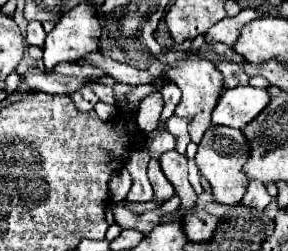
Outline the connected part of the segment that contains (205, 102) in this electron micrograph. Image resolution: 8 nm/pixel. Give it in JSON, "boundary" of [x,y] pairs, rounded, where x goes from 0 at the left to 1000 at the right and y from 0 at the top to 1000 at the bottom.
{"boundary":[[[688,143],[667,167],[667,183],[653,199],[604,199],[604,191],[576,191],[569,215],[549,223],[549,247],[569,255],[569,271],[583,271],[583,311],[632,359],[632,398],[611,422],[611,462],[625,470],[660,470],[660,550],[674,574],[694,574],[722,494],[729,494],[729,454],[736,430],[750,422],[750,398],[764,390],[771,367],[771,303],[764,287],[743,271],[736,247],[688,231],[688,199],[712,175],[712,143]]]}

